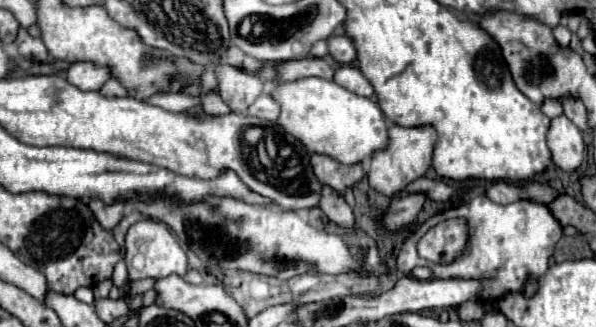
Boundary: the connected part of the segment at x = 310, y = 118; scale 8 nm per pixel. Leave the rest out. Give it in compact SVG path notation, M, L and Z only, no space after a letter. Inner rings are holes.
M319 77L279 83L271 95L281 103L281 115L277 123L287 133L297 137L311 153L323 153L339 163L355 165L367 157L373 157L373 153L387 149L389 127L375 99L355 95L339 87L335 81Z

